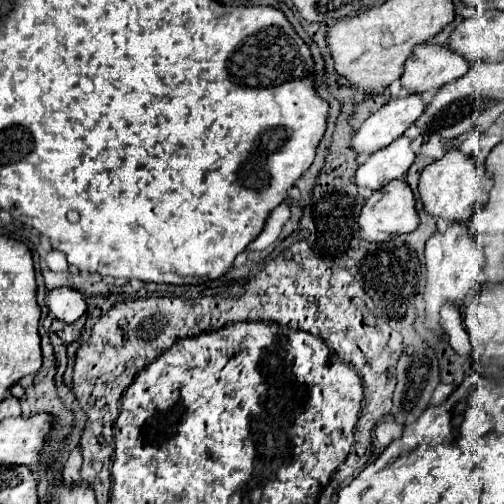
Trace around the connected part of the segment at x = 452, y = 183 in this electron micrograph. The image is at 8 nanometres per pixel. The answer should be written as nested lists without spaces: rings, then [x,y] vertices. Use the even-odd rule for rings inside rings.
[[[448,150],[442,160],[424,168],[418,184],[420,200],[426,214],[434,218],[444,218],[448,222],[468,222],[472,218],[472,206],[480,199],[488,200],[488,192],[493,186],[493,178],[483,166],[476,166],[470,156],[464,156],[460,150]]]

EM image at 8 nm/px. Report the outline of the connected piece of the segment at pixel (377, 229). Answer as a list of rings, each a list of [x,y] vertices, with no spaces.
[[[404,180],[386,184],[380,192],[374,192],[362,206],[360,216],[360,238],[366,242],[388,242],[394,236],[410,234],[418,226],[418,212],[416,212],[416,198]]]

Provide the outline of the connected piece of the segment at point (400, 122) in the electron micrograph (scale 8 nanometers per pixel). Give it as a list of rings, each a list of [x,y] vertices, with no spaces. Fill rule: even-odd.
[[[422,96],[392,98],[352,134],[350,148],[358,154],[374,154],[400,138],[404,130],[412,126],[422,112]]]

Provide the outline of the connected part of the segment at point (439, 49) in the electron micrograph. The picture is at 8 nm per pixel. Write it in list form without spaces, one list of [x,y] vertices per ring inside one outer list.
[[[430,42],[418,44],[416,48],[412,48],[408,60],[404,62],[400,82],[402,88],[408,90],[408,94],[426,94],[464,76],[468,68],[468,60],[460,60],[460,56],[448,52],[448,48],[444,46]]]

